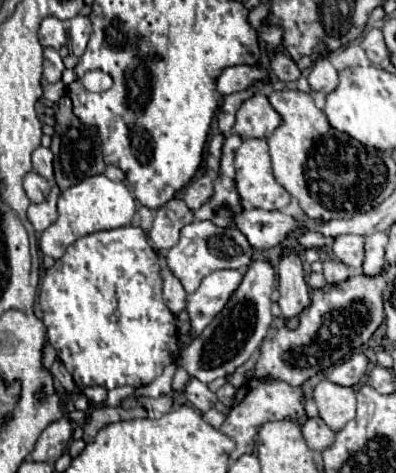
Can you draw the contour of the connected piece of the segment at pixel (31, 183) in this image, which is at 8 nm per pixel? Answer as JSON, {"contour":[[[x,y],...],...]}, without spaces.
{"contour":[[[30,171],[24,177],[24,191],[32,203],[42,203],[42,199],[46,199],[46,195],[50,193],[50,187],[52,185],[36,171]]]}

